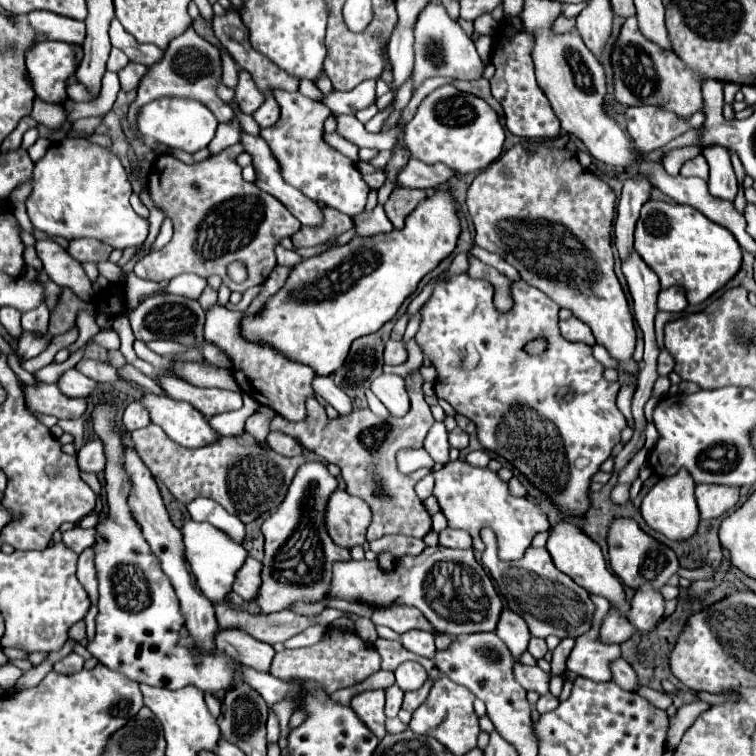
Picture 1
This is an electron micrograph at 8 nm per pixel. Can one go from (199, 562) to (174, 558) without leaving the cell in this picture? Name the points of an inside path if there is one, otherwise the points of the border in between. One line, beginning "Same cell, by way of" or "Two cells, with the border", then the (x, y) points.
Two cells, with the border (181, 529), (185, 544), (185, 557), (190, 565), (192, 574), (195, 576), (204, 596), (214, 603)

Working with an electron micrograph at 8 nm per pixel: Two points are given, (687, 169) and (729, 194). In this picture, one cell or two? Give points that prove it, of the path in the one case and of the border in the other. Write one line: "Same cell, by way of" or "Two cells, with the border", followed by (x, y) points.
Two cells, with the border (702, 153), (704, 155), (704, 158), (706, 158), (706, 160), (708, 161), (709, 166), (709, 180), (707, 181)

